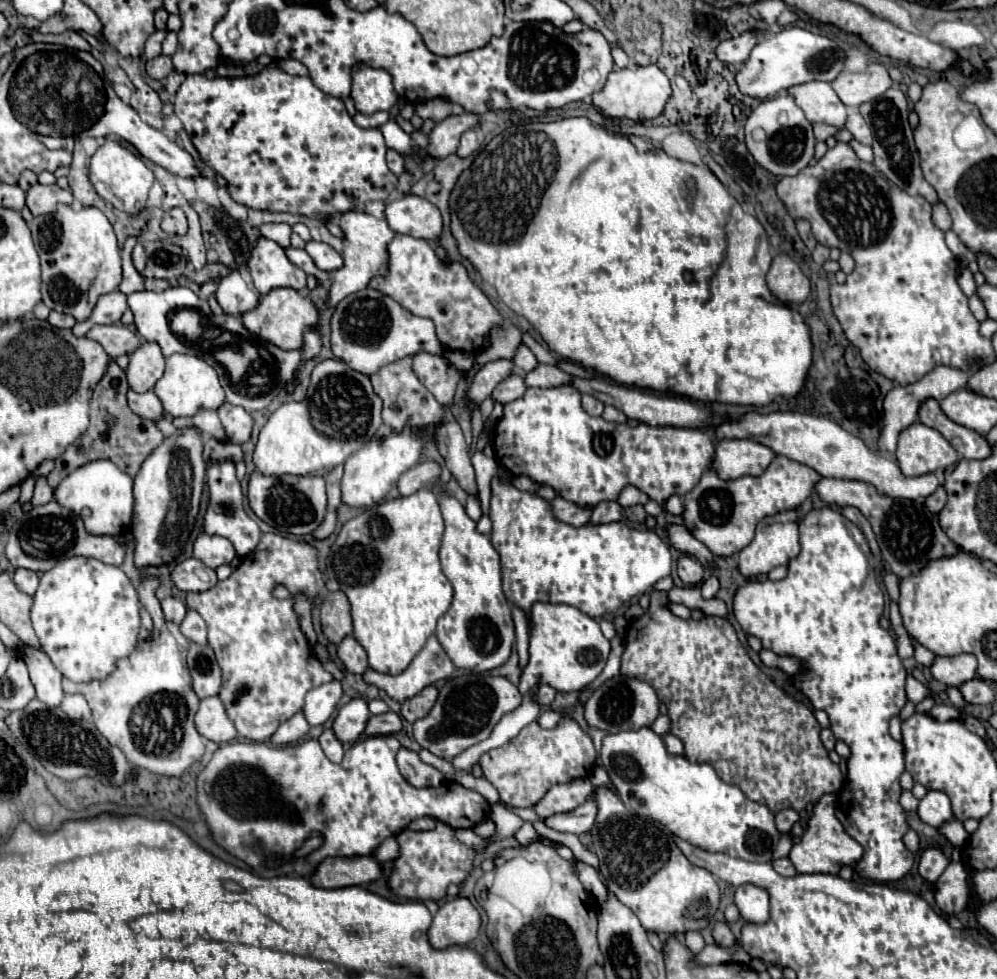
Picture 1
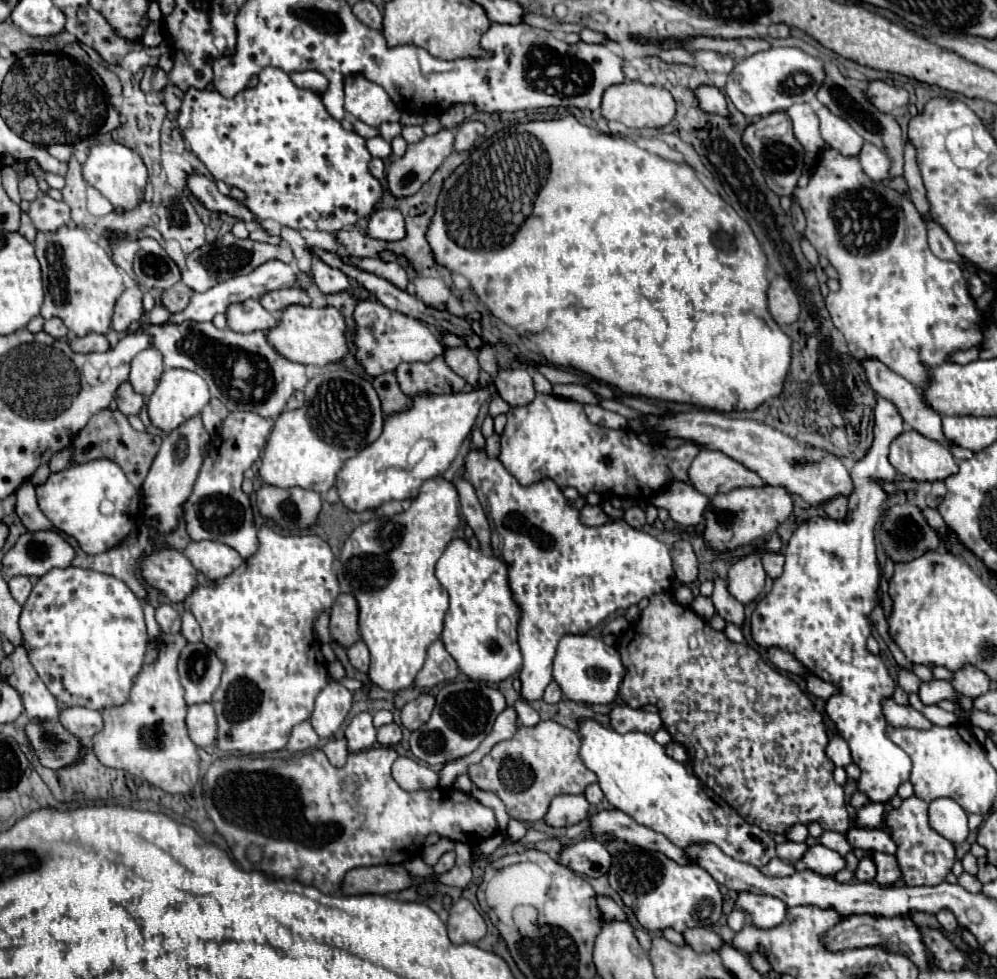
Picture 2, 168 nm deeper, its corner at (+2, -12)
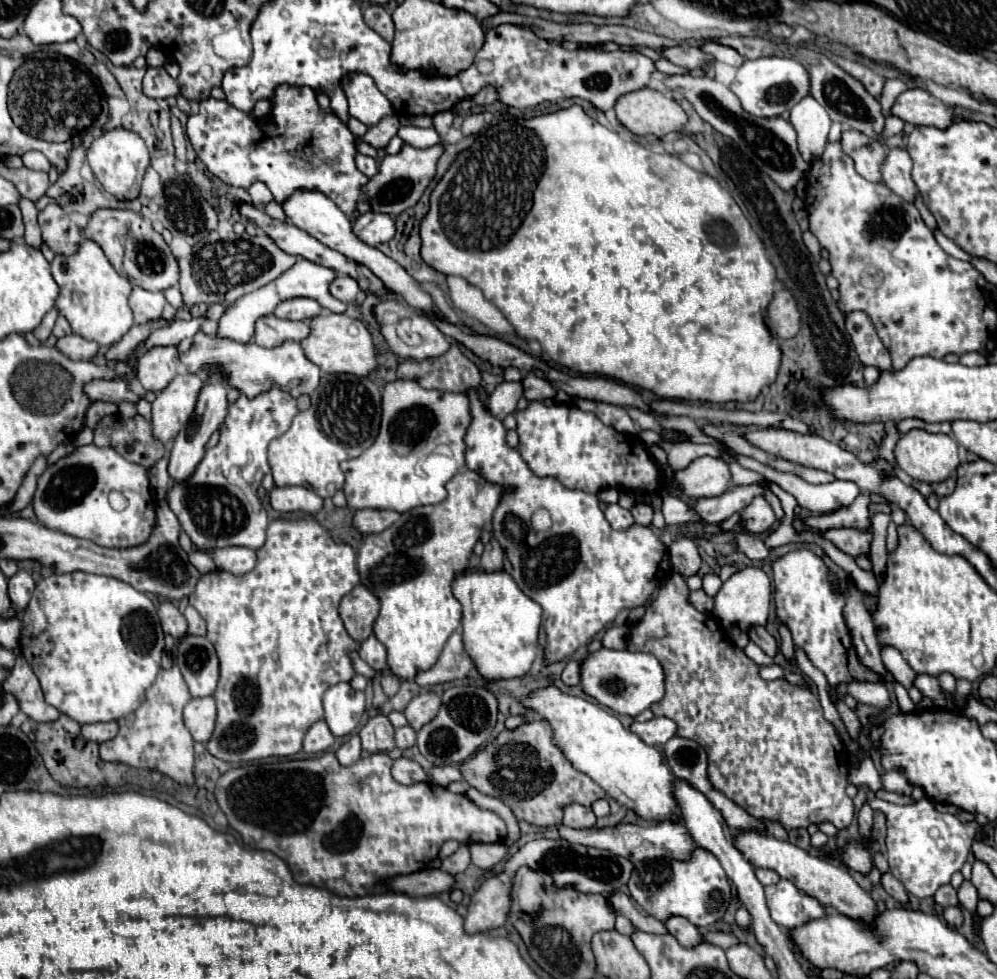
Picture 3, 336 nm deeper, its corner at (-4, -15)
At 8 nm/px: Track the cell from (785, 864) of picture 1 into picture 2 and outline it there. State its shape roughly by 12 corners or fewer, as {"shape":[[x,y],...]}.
{"shape":[[781,859],[769,861],[761,869],[767,877],[789,877],[795,873],[793,865]]}

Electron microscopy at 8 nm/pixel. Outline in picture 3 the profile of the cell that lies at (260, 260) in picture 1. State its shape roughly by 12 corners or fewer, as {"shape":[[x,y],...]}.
{"shape":[[291,298],[277,306],[275,316],[311,320],[323,312],[311,298]]}

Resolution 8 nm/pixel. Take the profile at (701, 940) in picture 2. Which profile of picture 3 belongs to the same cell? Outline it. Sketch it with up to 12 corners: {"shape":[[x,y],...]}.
{"shape":[[669,916],[667,932],[681,946],[701,942],[701,932],[683,916]]}

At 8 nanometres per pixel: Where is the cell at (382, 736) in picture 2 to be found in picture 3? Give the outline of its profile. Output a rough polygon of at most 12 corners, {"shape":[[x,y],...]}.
{"shape":[[411,726],[395,730],[397,748],[415,746],[417,732]]}

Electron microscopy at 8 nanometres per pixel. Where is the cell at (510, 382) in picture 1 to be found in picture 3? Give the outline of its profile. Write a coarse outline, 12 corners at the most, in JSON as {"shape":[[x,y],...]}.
{"shape":[[533,372],[523,378],[527,400],[547,400],[557,390]]}

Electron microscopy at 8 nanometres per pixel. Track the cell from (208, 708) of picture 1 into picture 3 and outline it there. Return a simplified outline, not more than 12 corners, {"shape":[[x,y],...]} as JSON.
{"shape":[[191,698],[183,718],[193,740],[215,728],[215,698]]}

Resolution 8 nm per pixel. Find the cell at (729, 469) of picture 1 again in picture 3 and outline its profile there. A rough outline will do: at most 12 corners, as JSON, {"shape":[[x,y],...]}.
{"shape":[[695,458],[673,480],[683,498],[719,496],[731,472],[723,460]]}

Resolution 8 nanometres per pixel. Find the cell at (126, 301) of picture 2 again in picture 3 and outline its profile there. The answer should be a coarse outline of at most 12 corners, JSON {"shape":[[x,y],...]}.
{"shape":[[133,288],[129,306],[135,324],[161,318],[165,296]]}

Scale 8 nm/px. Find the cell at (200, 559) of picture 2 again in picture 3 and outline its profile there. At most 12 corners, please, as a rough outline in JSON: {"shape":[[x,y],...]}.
{"shape":[[243,546],[213,550],[219,570],[237,576],[257,564],[255,550]]}

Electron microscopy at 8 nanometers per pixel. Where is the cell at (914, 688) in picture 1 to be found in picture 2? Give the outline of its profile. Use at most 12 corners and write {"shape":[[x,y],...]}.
{"shape":[[899,671],[897,683],[905,693],[917,693],[921,679],[911,671]]}

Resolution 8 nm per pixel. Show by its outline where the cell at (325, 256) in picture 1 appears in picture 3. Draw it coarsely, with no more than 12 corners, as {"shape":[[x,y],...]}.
{"shape":[[337,276],[329,292],[341,302],[353,302],[359,284],[351,276]]}

